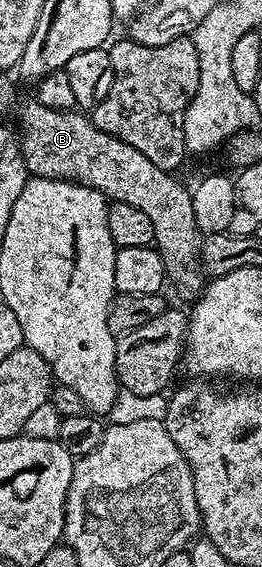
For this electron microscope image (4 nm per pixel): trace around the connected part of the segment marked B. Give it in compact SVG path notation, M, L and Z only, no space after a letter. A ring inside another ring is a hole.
M37 101L22 111L22 127L20 126L20 142L22 144L22 161L27 172L39 179L66 179L70 183L82 183L106 196L107 200L115 203L136 205L152 221L154 230L153 246L161 253L166 266L166 277L169 286L178 290L178 295L187 301L193 300L204 286L204 272L197 258L189 259L182 251L190 251L199 246L200 232L192 217L191 188L174 180L175 176L169 171L162 171L140 149L132 149L124 141L104 133L85 114L77 110L56 111L40 105Z

